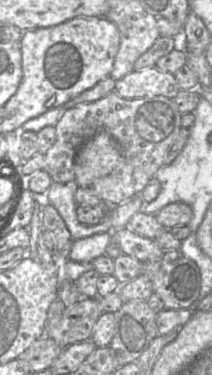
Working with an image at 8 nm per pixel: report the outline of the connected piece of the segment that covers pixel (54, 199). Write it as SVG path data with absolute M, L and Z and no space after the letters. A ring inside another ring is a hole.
M52 182L41 197L58 211L74 240L109 232L106 219L96 225L84 225L79 222L76 213L78 204L74 197L77 187L75 183Z

